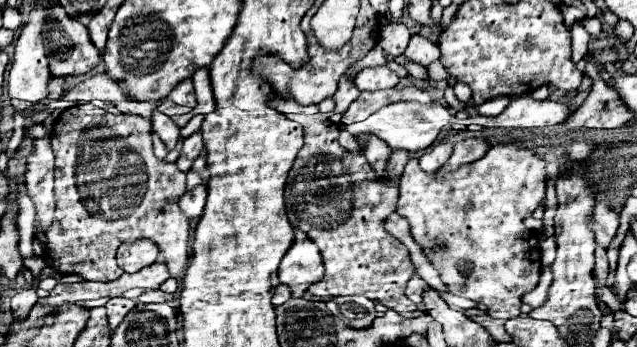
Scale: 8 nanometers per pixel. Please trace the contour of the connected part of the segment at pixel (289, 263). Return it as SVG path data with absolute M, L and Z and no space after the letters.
M296 231L296 241L284 255L278 269L280 283L288 285L292 297L302 297L308 287L324 277L322 255L312 239L306 233Z

